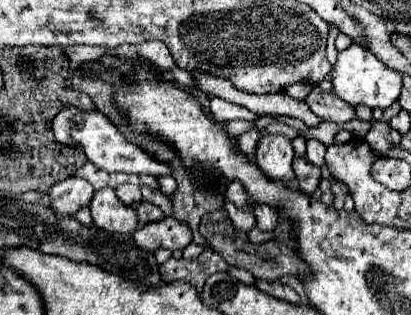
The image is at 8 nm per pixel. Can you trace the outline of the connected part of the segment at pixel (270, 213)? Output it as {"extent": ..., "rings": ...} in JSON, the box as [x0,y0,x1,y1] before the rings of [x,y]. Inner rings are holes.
{"extent":[254,204,278,230],"rings":[[[262,204],[262,206],[254,208],[254,214],[256,214],[256,222],[258,222],[256,226],[260,230],[274,230],[274,226],[278,222],[278,212],[274,208]]]}

